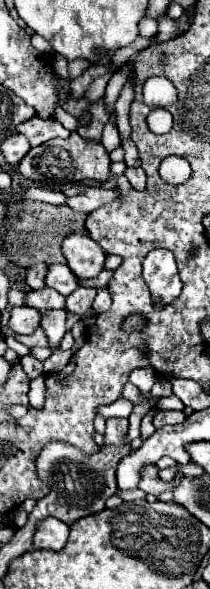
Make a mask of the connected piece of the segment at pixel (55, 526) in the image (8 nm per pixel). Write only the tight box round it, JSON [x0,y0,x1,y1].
[32,516,70,550]

